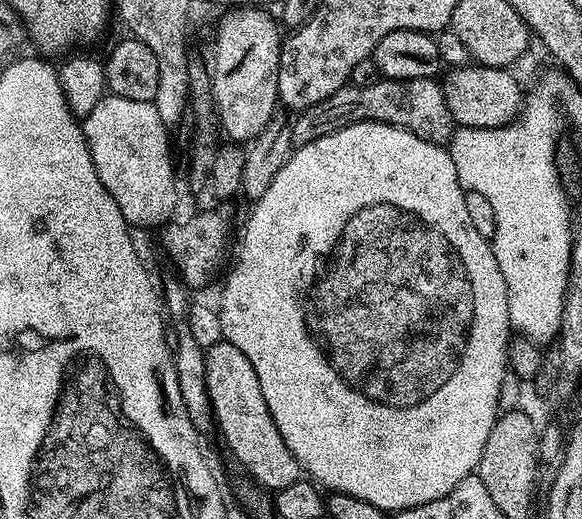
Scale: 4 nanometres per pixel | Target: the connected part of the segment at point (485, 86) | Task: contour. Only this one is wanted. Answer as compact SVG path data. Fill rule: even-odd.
M471 62L464 68L450 68L441 85L448 108L454 115L455 125L464 128L504 128L518 119L524 103L524 88L518 85L518 80L512 73L510 68L489 68L477 62Z

